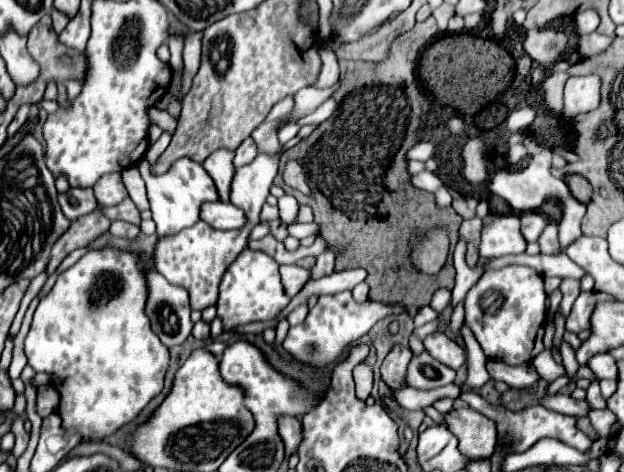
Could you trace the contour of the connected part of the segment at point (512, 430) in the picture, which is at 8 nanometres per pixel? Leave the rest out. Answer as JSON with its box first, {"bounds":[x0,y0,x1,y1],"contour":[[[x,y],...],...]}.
{"bounds":[460,390,592,452],"contour":[[[466,390],[460,392],[460,398],[462,398],[470,408],[474,408],[474,410],[486,414],[488,418],[494,418],[494,422],[498,424],[498,434],[506,434],[508,442],[512,444],[510,452],[524,452],[524,450],[528,450],[536,440],[540,440],[540,438],[544,438],[544,436],[548,436],[548,438],[558,438],[558,440],[562,440],[564,444],[568,444],[568,446],[572,446],[572,448],[576,448],[576,450],[580,450],[580,452],[588,452],[590,446],[592,446],[592,440],[590,440],[584,432],[580,432],[580,430],[576,428],[576,418],[574,418],[574,416],[566,416],[566,414],[548,410],[548,408],[544,408],[544,406],[532,406],[532,408],[526,408],[526,410],[522,410],[522,412],[512,412],[512,410],[502,408],[502,406],[492,406],[492,404],[488,404],[480,394],[476,394],[476,392],[466,392]]]}

